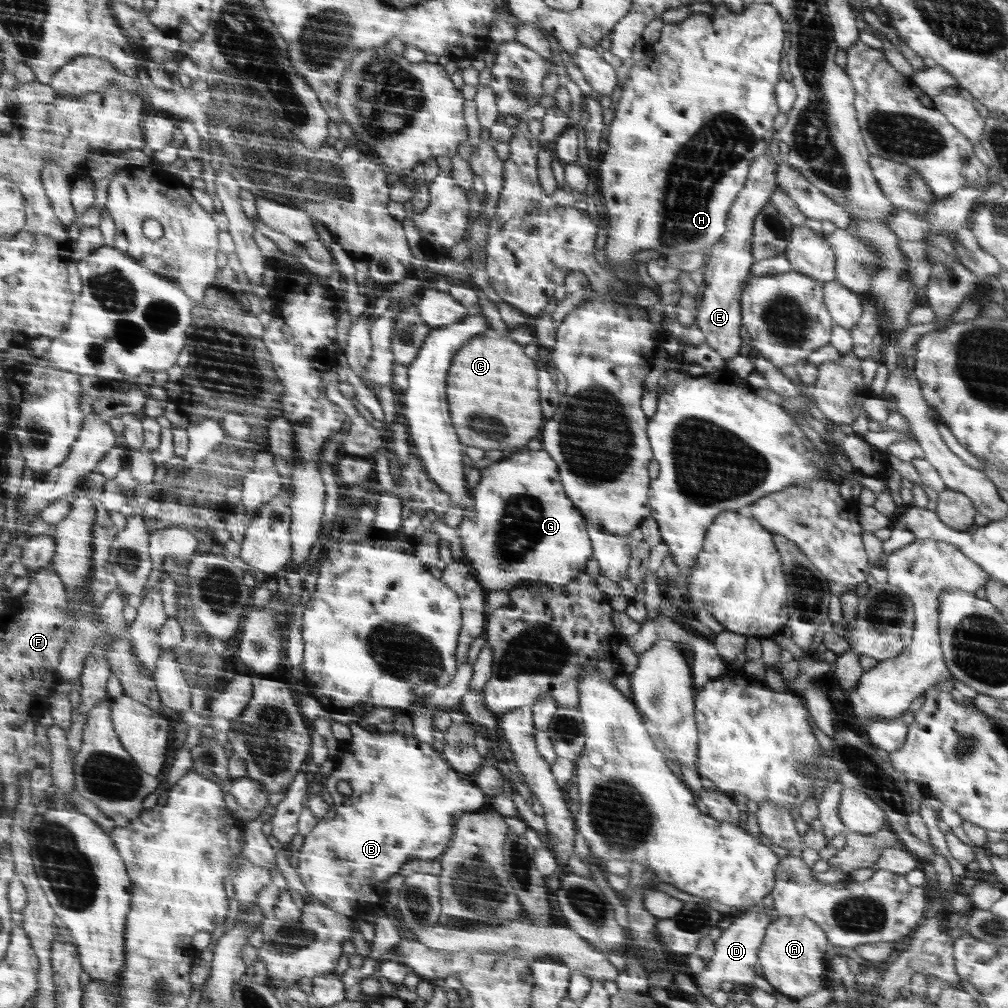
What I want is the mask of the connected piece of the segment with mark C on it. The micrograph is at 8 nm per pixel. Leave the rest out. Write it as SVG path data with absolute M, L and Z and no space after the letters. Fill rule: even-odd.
M492 329L475 338L464 352L460 350L460 356L454 356L456 364L448 376L448 400L452 400L452 420L456 420L459 440L486 452L522 448L540 434L544 424L538 400L538 368L510 336ZM480 422L486 428L478 428Z

